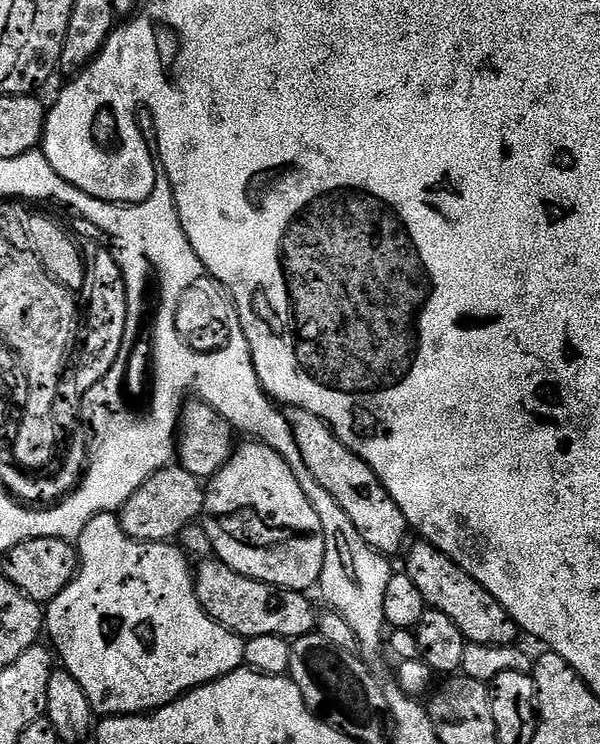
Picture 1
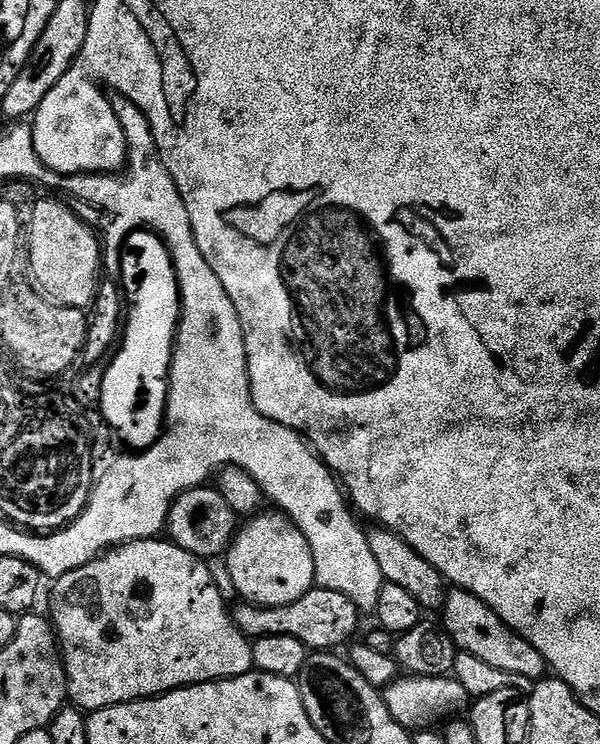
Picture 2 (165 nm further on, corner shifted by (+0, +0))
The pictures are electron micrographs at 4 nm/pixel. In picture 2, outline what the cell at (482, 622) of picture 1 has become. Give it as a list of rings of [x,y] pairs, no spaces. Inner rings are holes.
[[[453,587],[445,595],[442,615],[442,627],[450,634],[459,651],[474,654],[474,658],[482,658],[482,662],[498,666],[498,670],[523,676],[528,682],[535,682],[545,675],[544,655],[534,650],[534,646],[530,646],[530,642],[526,642],[526,638],[518,635],[506,622],[502,622],[502,618],[498,618],[498,614],[494,614],[494,610],[490,610],[490,606],[486,606],[486,602],[473,592]]]

